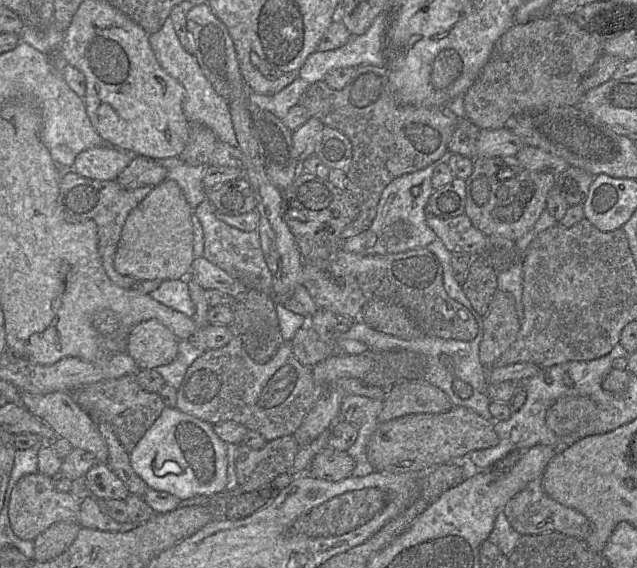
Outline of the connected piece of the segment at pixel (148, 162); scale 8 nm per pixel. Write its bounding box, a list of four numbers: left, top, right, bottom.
[116,156,167,190]

